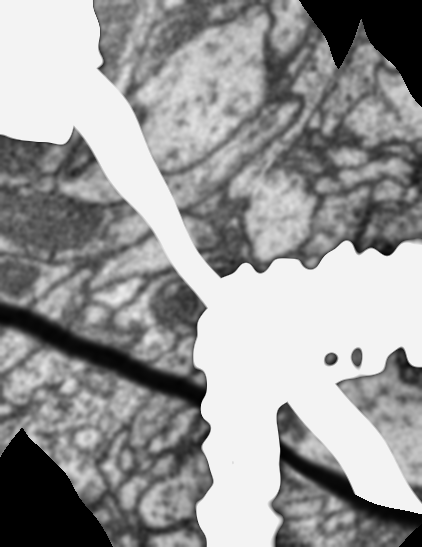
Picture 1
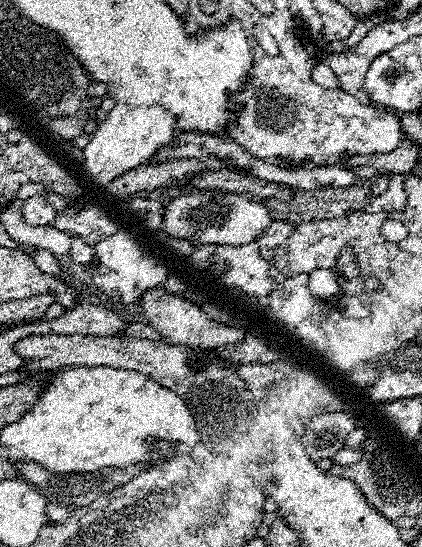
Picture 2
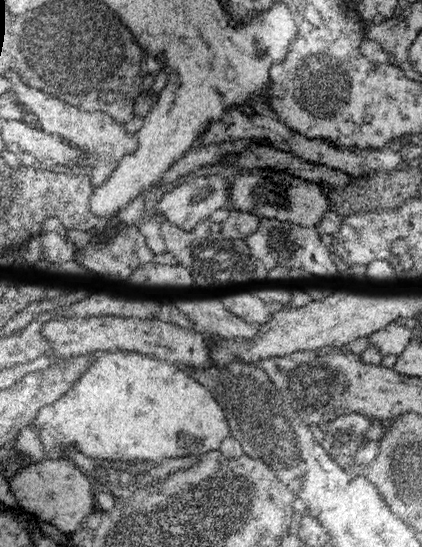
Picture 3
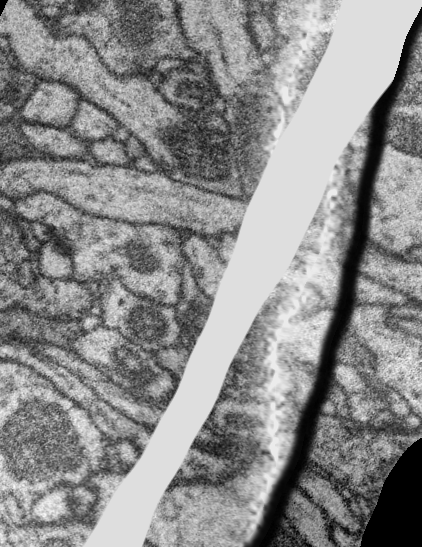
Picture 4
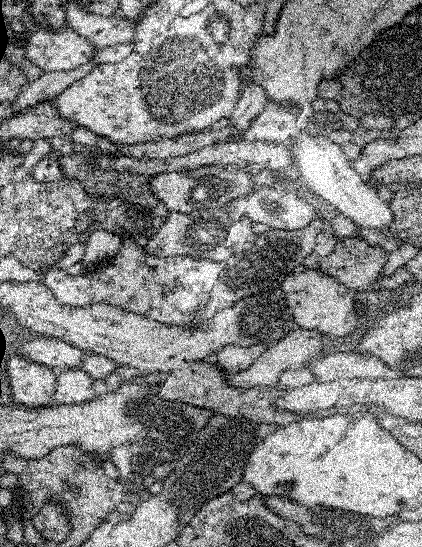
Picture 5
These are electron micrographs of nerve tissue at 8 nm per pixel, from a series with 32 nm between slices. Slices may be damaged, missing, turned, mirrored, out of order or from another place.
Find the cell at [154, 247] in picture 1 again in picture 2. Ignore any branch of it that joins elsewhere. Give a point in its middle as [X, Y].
[183, 325]

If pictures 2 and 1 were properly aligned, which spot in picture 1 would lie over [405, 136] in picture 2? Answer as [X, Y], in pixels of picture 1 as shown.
[139, 517]

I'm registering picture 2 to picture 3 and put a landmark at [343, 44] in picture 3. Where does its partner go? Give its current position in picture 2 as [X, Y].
[296, 72]

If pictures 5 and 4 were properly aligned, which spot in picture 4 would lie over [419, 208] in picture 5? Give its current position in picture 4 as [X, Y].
[335, 452]

